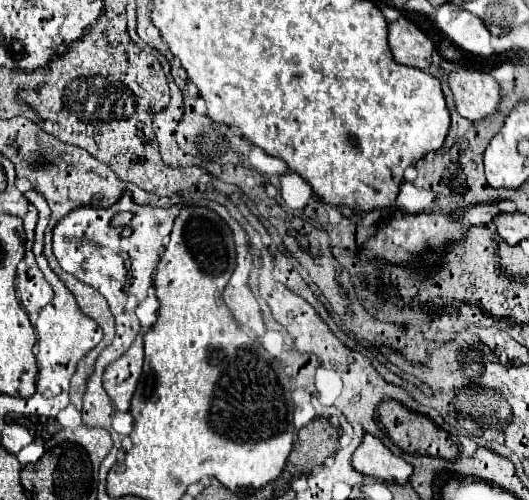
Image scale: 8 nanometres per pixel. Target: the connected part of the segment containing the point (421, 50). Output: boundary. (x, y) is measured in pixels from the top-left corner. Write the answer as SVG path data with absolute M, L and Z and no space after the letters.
M398 18L388 26L388 44L398 64L414 66L420 70L428 70L434 44L428 36L424 36L412 22L406 18Z

